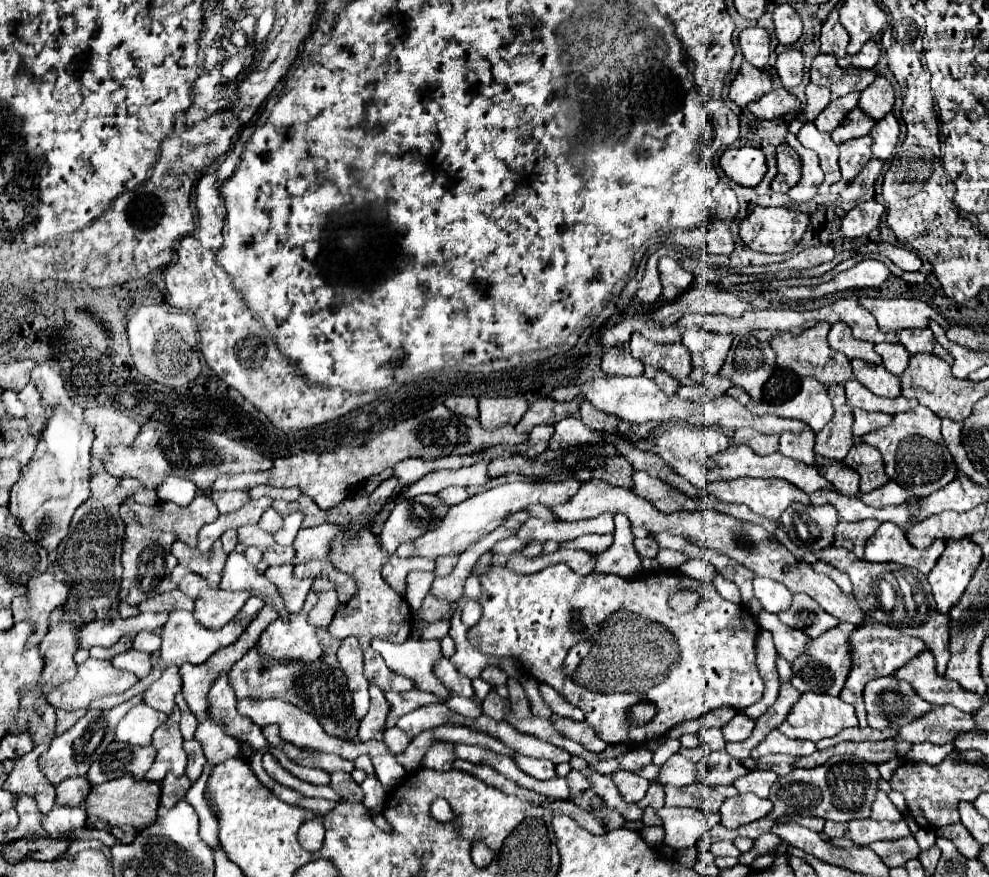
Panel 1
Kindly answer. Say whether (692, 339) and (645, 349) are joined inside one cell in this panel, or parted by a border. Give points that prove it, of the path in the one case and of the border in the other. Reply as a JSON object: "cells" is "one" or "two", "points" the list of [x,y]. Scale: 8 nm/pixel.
{"cells":"two","points":[[682,342],[682,344],[684,344],[684,346],[688,349],[688,352],[690,352],[691,354],[693,367]]}

